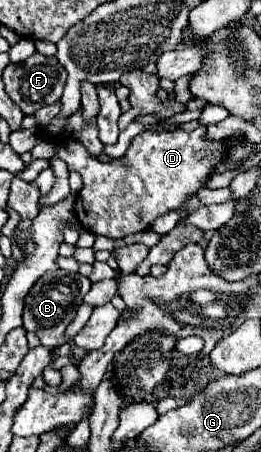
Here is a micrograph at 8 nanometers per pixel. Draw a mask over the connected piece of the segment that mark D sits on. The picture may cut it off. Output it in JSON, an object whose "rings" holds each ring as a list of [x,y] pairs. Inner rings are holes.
{"rings":[[[197,127],[191,133],[141,133],[131,141],[123,157],[109,163],[97,161],[73,139],[61,143],[57,155],[67,161],[71,171],[79,171],[83,177],[83,189],[75,203],[79,223],[95,235],[123,239],[151,227],[159,215],[177,209],[187,197],[195,195],[205,185],[213,163],[217,163],[217,151],[221,151],[221,141],[205,141],[205,127]],[[137,211],[141,211],[141,219],[137,219]]]}

